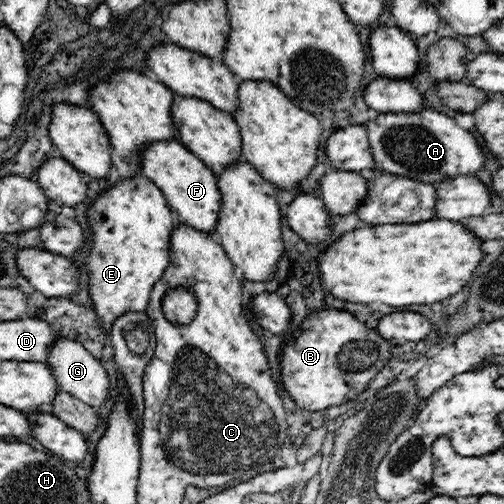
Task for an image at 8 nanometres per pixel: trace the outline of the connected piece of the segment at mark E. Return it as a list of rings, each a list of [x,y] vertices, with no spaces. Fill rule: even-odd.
[[[142,173],[120,182],[106,190],[90,206],[87,212],[92,226],[92,248],[88,254],[82,252],[86,259],[86,268],[90,272],[90,298],[96,306],[97,319],[108,331],[122,312],[142,312],[147,307],[154,285],[162,278],[170,262],[171,232],[176,227],[176,217],[168,206],[163,192]]]

